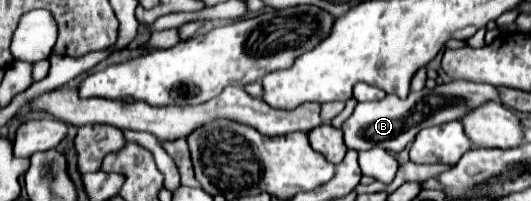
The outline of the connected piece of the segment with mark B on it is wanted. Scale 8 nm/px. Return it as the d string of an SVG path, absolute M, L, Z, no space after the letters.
M452 81L444 85L444 93L440 95L440 85L434 89L422 89L422 91L410 91L406 99L398 99L396 95L388 95L382 101L370 101L370 103L358 103L354 113L342 123L344 141L348 149L354 151L368 151L372 147L382 147L386 151L402 151L408 143L414 141L414 137L426 129L440 123L456 121L464 117L468 111L480 107L486 101L498 101L496 87L488 83L472 83L472 81Z

